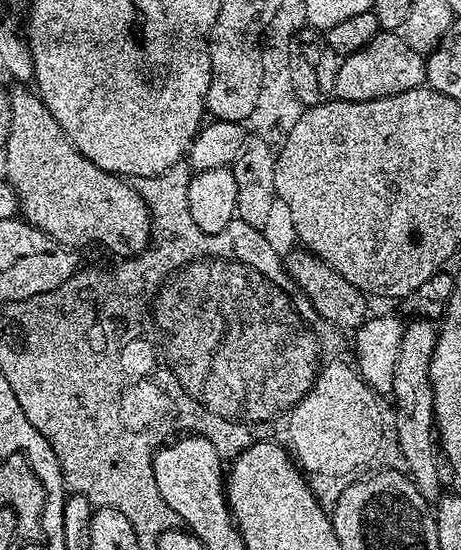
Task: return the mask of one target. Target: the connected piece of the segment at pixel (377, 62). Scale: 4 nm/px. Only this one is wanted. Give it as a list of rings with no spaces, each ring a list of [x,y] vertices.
[[[380,32],[365,48],[346,55],[339,63],[334,97],[341,100],[377,100],[397,92],[409,92],[427,81],[424,55],[418,54],[399,32]]]

